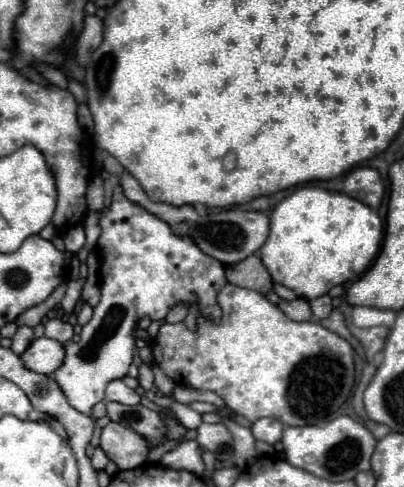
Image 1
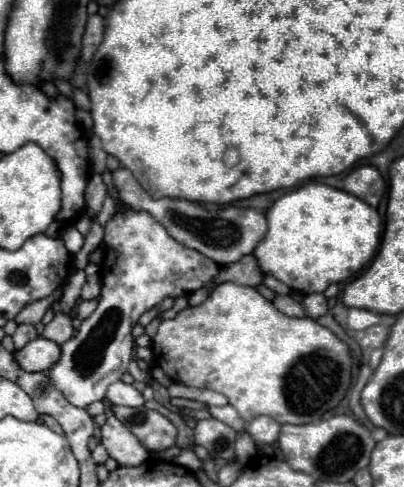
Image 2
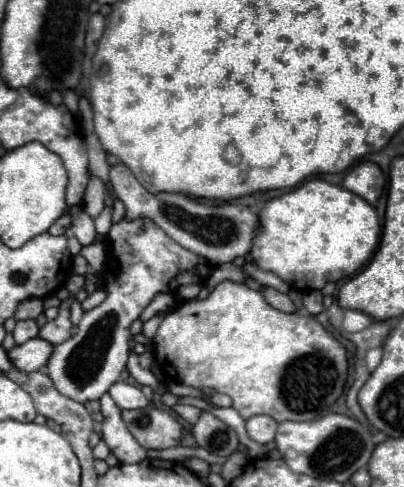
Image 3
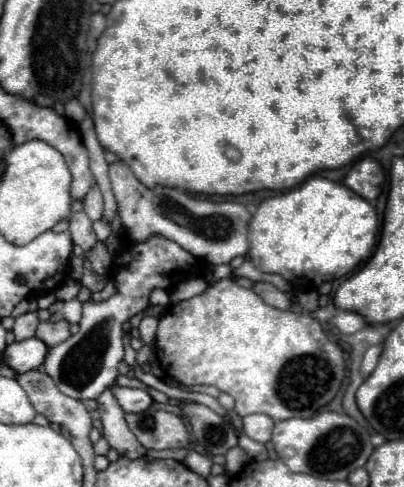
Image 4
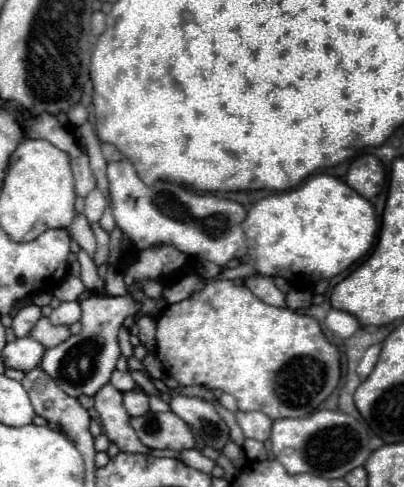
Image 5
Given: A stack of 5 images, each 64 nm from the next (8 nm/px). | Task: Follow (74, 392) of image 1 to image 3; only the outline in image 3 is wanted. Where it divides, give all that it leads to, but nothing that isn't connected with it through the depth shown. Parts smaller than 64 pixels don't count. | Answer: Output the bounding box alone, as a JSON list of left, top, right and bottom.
[46,218,212,404]

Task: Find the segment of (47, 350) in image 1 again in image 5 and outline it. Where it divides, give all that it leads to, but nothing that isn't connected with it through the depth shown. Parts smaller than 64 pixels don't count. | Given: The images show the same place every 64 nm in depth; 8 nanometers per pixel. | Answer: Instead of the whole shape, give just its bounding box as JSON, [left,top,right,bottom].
[2,338,44,372]

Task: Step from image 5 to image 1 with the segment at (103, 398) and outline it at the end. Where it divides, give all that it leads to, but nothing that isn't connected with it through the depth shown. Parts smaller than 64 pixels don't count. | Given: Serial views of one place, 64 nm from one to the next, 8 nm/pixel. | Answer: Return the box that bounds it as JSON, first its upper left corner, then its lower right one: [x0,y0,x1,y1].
[100,422,150,470]

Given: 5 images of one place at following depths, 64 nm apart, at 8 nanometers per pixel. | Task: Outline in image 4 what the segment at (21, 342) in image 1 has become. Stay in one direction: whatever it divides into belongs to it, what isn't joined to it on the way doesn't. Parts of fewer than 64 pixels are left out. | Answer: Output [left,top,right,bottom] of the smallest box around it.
[14,312,38,340]

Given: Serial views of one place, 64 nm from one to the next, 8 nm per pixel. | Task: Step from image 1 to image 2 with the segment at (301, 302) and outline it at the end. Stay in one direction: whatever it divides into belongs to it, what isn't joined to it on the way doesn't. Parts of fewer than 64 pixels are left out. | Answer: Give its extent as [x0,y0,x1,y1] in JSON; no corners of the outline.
[272,296,306,318]

